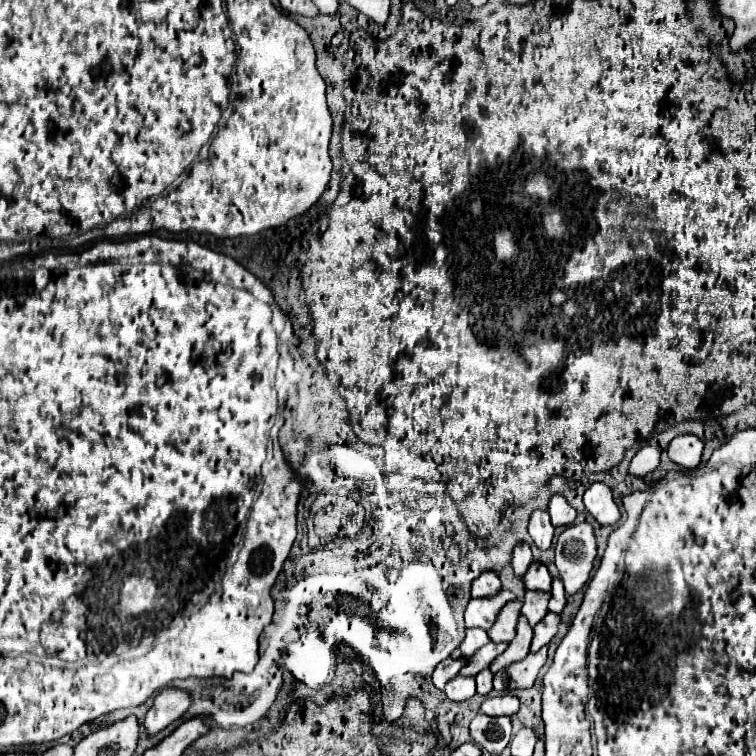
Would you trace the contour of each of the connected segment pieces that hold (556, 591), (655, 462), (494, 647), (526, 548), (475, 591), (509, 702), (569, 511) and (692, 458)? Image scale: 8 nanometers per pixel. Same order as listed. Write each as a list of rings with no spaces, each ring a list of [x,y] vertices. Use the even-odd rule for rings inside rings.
[[[552,579],[552,589],[550,589],[552,597],[550,597],[550,603],[548,603],[548,609],[552,613],[562,613],[564,605],[566,605],[566,593],[564,593],[564,585],[560,579]]]
[[[642,447],[630,463],[630,473],[636,477],[644,477],[646,473],[658,469],[660,465],[660,449],[658,447]]]
[[[486,643],[468,659],[468,663],[460,669],[460,675],[472,677],[472,675],[476,675],[476,671],[486,669],[492,663],[492,659],[496,655],[500,655],[500,651],[504,651],[504,647],[508,647],[508,643]]]
[[[516,543],[514,551],[512,551],[512,569],[516,573],[516,577],[522,577],[524,571],[530,567],[532,563],[532,553],[530,553],[530,545],[528,543]]]
[[[484,571],[478,579],[474,579],[472,583],[472,597],[480,597],[480,595],[492,595],[492,591],[500,591],[500,579],[494,571]]]
[[[498,695],[490,697],[480,705],[480,711],[486,715],[516,715],[520,709],[520,701],[514,695]]]
[[[554,495],[550,499],[548,505],[548,513],[552,517],[552,525],[560,527],[560,525],[570,525],[576,519],[576,509],[562,497],[562,495]]]
[[[686,433],[672,439],[668,447],[668,455],[682,469],[696,469],[700,465],[702,449],[704,449],[704,443],[696,435]]]

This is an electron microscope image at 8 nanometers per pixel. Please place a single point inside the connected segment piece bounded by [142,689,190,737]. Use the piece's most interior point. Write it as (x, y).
(171, 704)

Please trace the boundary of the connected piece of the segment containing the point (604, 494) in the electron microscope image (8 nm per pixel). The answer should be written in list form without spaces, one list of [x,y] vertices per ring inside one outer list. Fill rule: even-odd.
[[[592,483],[584,493],[584,505],[588,513],[602,525],[614,525],[620,519],[618,505],[614,503],[612,491],[604,483]]]

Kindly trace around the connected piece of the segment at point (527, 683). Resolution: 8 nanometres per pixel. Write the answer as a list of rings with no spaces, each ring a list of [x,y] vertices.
[[[542,647],[538,653],[530,653],[522,661],[516,661],[506,669],[494,673],[494,689],[498,693],[510,693],[514,689],[532,687],[538,677],[538,671],[546,663],[546,649],[548,647]]]

